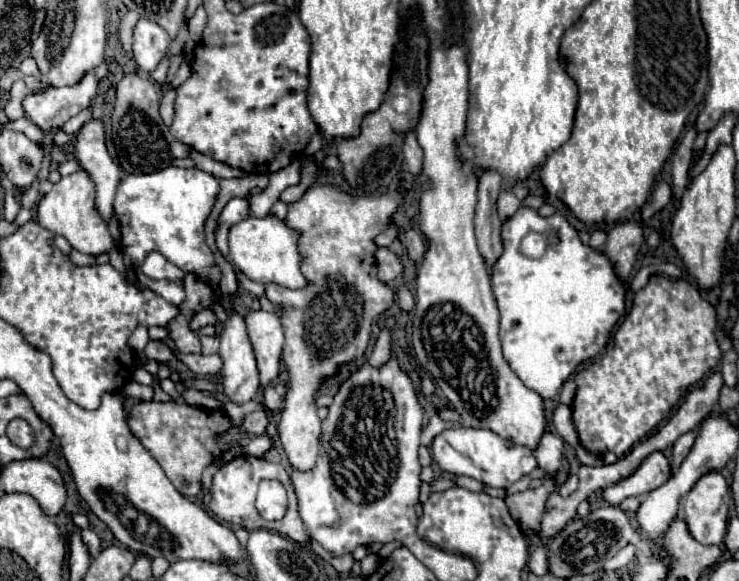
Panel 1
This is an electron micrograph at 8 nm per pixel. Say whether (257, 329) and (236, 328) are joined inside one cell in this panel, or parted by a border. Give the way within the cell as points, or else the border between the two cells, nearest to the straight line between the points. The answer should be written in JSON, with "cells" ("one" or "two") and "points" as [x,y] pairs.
{"cells":"two","points":[[245,317],[245,322],[247,323],[248,328],[248,335],[257,361],[257,368],[259,371],[259,382],[262,389]]}

